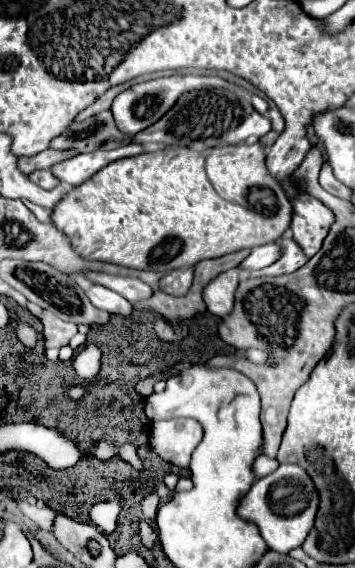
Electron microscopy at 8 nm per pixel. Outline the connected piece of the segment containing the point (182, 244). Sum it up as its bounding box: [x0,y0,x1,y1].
[50,143,334,273]

